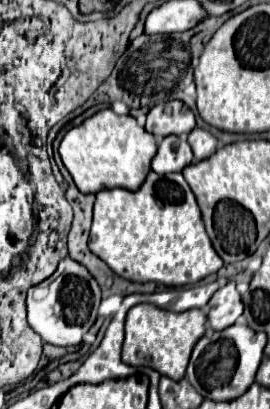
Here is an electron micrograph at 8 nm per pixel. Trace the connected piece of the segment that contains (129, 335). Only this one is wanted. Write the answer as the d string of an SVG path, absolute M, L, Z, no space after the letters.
M137 304L127 312L121 360L131 366L149 366L171 380L181 380L185 376L193 346L205 334L205 322L207 320L203 310L187 310L181 314L173 314L153 304Z

